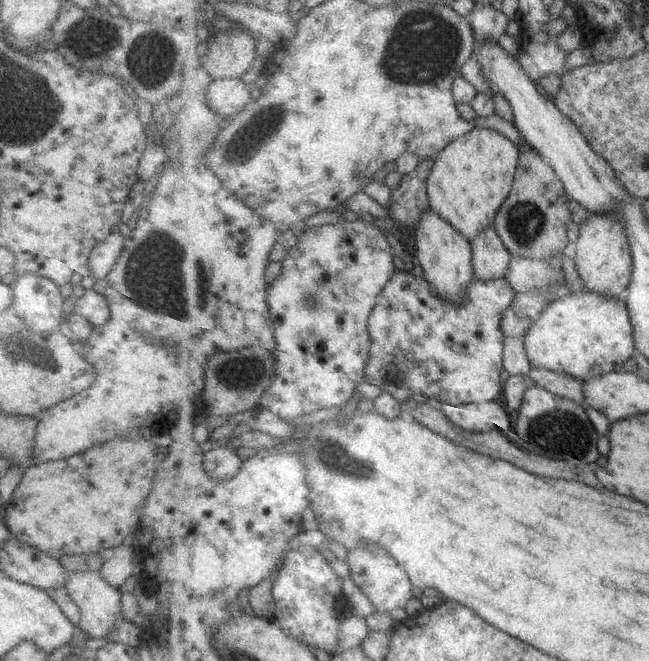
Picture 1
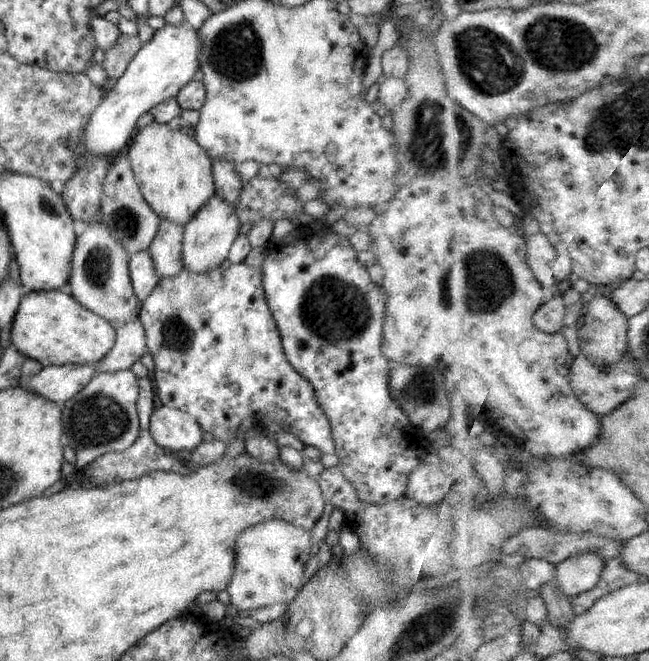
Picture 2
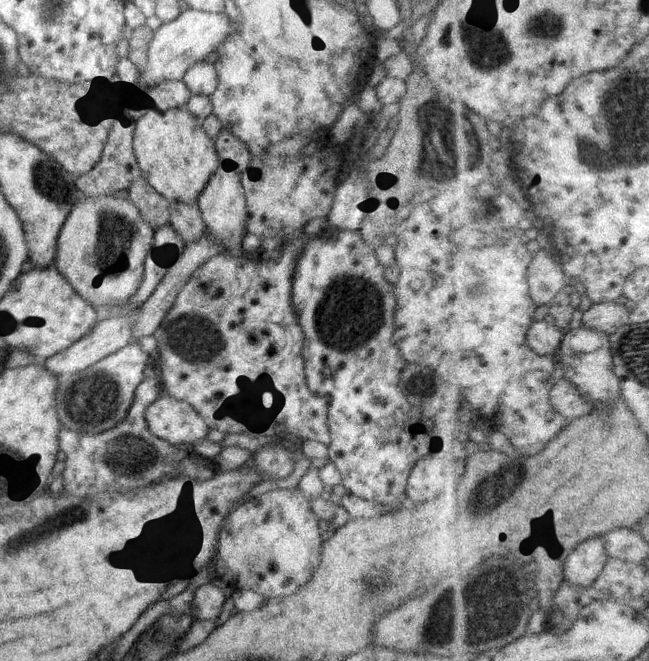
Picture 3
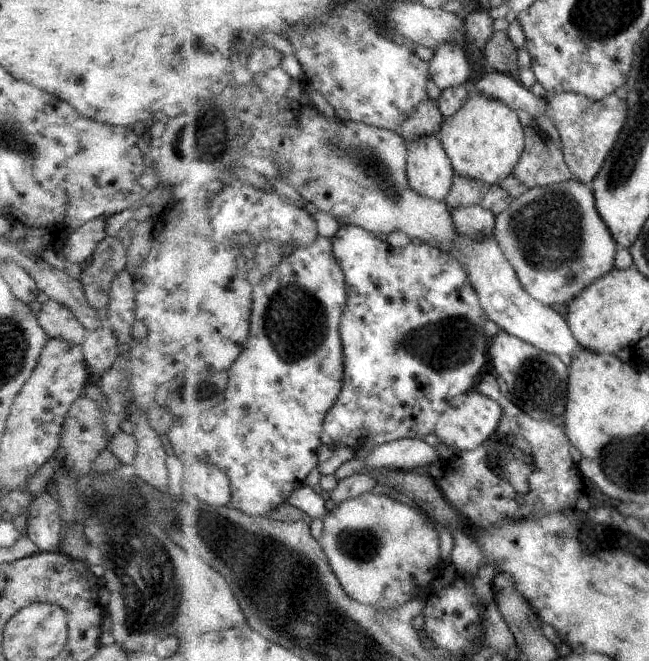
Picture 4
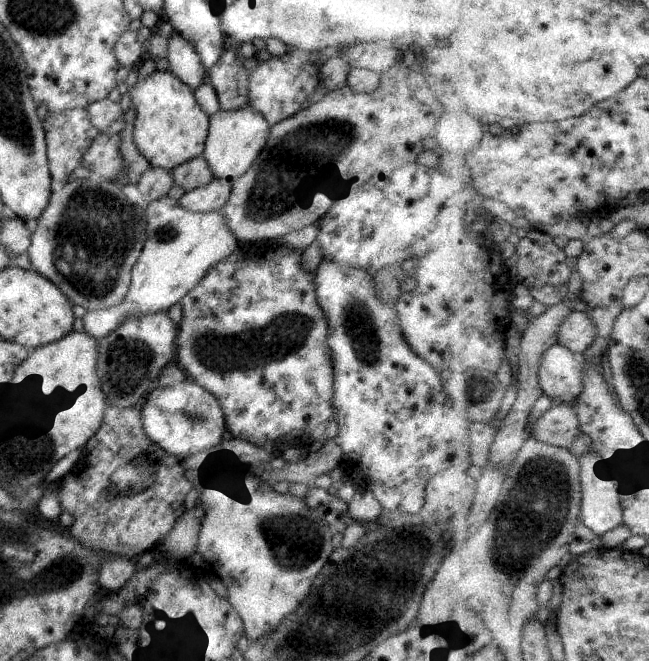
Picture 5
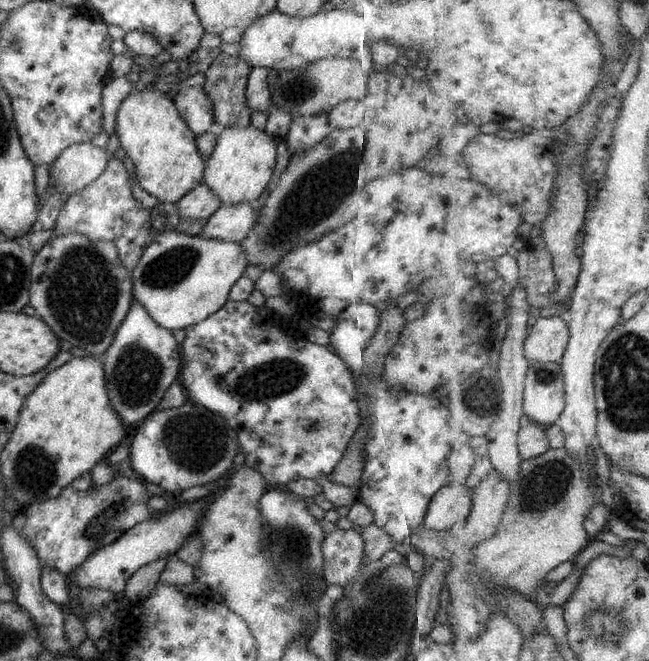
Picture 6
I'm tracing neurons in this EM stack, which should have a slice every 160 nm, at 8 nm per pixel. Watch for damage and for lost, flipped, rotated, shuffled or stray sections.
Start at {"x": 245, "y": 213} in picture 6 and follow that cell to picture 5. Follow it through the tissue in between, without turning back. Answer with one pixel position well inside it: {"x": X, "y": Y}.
{"x": 212, "y": 196}

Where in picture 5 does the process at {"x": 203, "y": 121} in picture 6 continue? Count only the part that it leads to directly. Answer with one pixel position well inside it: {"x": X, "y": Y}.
{"x": 183, "y": 61}

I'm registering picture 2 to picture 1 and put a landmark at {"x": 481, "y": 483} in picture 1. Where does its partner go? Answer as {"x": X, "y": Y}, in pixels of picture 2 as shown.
{"x": 166, "y": 492}

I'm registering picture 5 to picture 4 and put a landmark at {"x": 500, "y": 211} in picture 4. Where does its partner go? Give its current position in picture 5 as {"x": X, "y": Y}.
{"x": 148, "y": 211}

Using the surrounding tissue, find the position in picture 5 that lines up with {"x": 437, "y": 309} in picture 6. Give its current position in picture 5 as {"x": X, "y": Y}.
{"x": 440, "y": 292}

